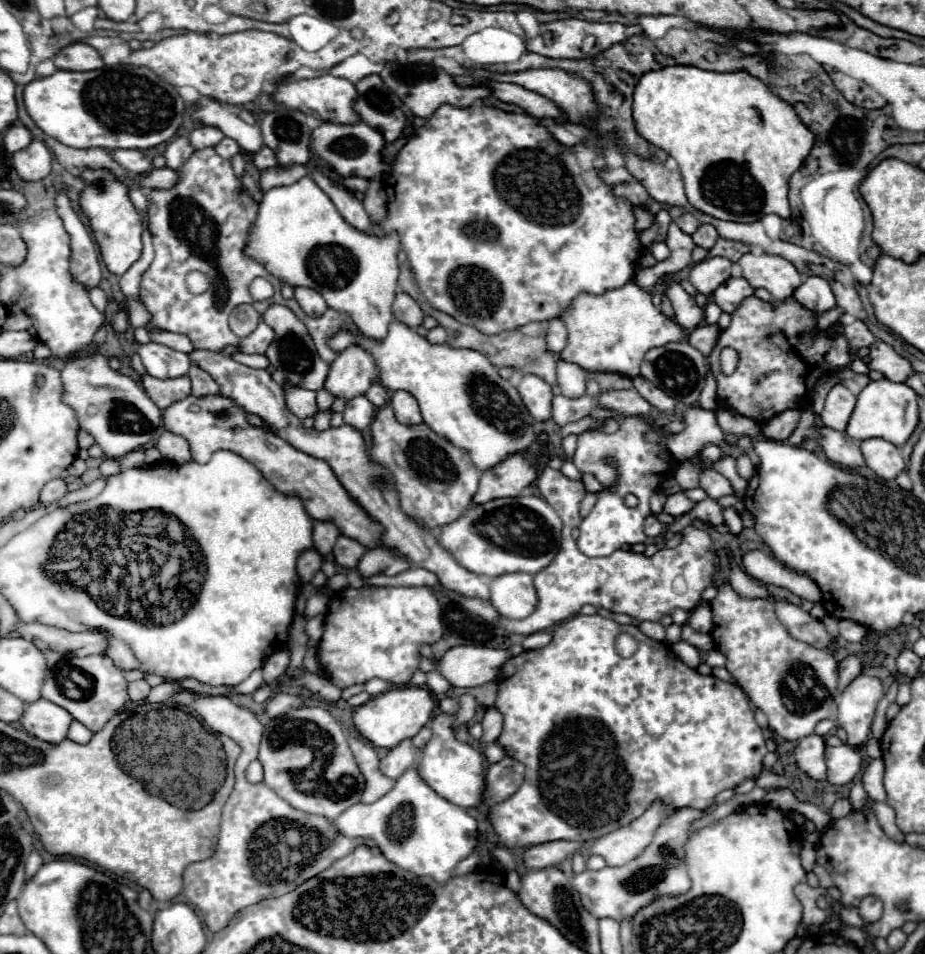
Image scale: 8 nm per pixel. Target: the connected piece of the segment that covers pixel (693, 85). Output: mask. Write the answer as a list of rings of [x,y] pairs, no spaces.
[[[685,65],[649,71],[635,87],[633,119],[639,135],[677,161],[685,181],[685,195],[695,209],[717,219],[739,223],[753,223],[769,213],[789,219],[787,183],[809,155],[815,135],[803,125],[793,105],[777,97],[761,79],[755,79],[747,71],[717,73]]]

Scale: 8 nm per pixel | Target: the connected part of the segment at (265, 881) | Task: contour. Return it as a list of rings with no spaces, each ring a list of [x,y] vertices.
[[[177,693],[173,703],[193,709],[215,733],[235,739],[241,747],[241,755],[235,763],[235,789],[223,807],[217,849],[209,859],[191,863],[183,871],[183,895],[215,933],[221,931],[239,909],[291,891],[297,883],[319,875],[337,859],[349,855],[357,843],[355,839],[339,835],[331,819],[299,811],[275,795],[265,783],[253,785],[245,779],[245,769],[257,757],[263,733],[263,725],[251,711],[237,707],[229,697],[195,699],[191,693]]]

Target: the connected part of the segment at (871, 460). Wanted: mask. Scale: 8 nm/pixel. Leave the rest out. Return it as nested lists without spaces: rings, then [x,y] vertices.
[[[865,439],[861,443],[861,453],[865,457],[865,465],[885,481],[895,479],[905,471],[905,461],[899,449],[885,439]]]

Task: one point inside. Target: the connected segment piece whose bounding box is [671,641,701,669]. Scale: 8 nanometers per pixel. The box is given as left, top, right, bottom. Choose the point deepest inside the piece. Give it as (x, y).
(690, 655)

